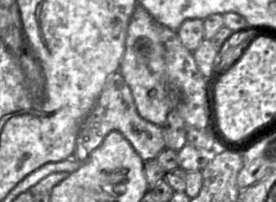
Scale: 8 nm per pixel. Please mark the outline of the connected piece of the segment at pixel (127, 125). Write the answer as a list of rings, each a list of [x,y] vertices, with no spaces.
[[[119,71],[110,74],[94,107],[82,122],[72,158],[80,163],[85,163],[105,137],[114,130],[120,132],[129,141],[144,162],[156,159],[159,153],[165,149],[162,128],[139,115],[132,92]]]

